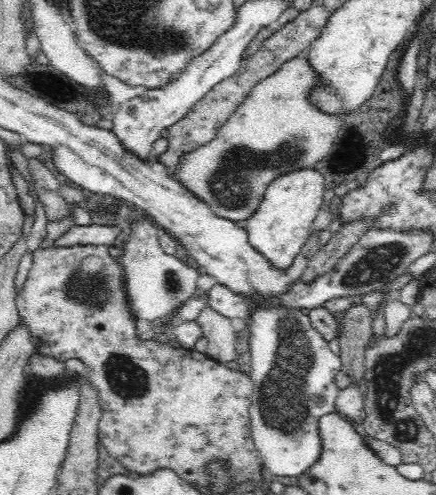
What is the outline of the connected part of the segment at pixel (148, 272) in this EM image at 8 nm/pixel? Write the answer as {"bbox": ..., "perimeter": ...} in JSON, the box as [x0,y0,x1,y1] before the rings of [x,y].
{"bbox":[118,215,199,324],"perimeter":[[[149,215],[143,217],[142,221],[135,220],[132,223],[129,238],[121,246],[118,263],[124,272],[122,288],[126,308],[134,320],[145,320],[151,324],[155,324],[157,320],[161,324],[167,324],[169,320],[174,320],[179,306],[199,291],[199,269],[197,271],[192,265],[185,264],[179,255],[171,256],[161,249],[158,237],[163,234],[163,230],[155,227],[148,217]]]}

